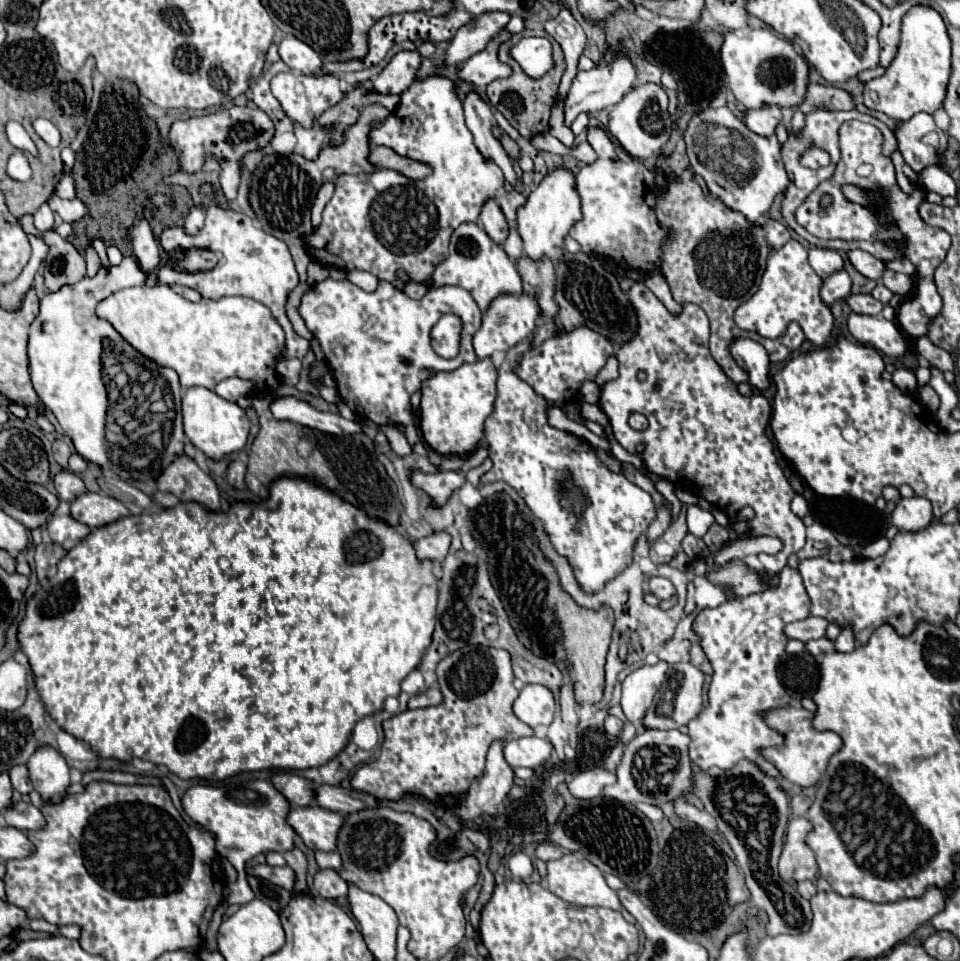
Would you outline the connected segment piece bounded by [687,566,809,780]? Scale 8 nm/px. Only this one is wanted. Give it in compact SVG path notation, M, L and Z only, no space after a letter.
M789 566L781 570L781 582L777 588L763 590L759 594L751 594L745 598L731 598L719 604L717 608L705 608L697 614L693 622L693 632L701 638L701 648L713 666L713 680L709 686L709 706L699 714L699 718L687 724L689 738L691 738L689 756L695 766L699 768L717 766L721 770L729 770L737 762L747 758L747 760L753 760L767 776L773 776L777 780L781 778L777 768L761 756L761 748L783 744L783 736L765 724L763 714L773 708L791 706L791 696L785 692L783 684L777 678L777 664L779 664L779 658L785 654L785 644L789 640L783 628L785 624L803 620L807 616L809 616L809 594L805 592L801 574Z

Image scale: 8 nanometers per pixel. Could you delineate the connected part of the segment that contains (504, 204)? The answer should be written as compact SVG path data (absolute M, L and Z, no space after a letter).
M507 192L503 196L497 196L497 204L501 206L509 226L515 224L515 214L517 214L517 208L521 208L521 204L525 204L525 198L519 194L519 192Z

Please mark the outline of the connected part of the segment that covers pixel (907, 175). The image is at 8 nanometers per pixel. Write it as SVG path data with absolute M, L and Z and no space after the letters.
M899 150L893 152L891 160L893 160L893 166L895 166L895 174L897 174L897 186L899 186L907 196L911 196L911 194L915 192L917 184L919 184L917 174L905 164L905 160L903 160L903 156L901 156Z

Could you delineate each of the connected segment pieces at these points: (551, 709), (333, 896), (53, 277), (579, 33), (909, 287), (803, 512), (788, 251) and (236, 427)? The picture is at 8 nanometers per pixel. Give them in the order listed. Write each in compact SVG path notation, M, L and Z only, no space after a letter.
M525 684L515 700L515 716L531 728L549 726L555 714L555 698L543 684Z
M319 870L315 874L315 890L327 900L337 900L347 896L347 882L333 870Z
M29 215L19 221L25 233L39 236L49 246L49 254L45 258L45 288L49 292L57 292L65 284L77 284L77 280L85 278L85 258L67 240L53 230L37 231Z
M561 4L561 12L557 18L551 18L545 22L545 30L561 44L563 48L566 68L563 78L559 82L558 98L564 100L571 88L573 78L577 76L577 60L583 54L587 44L587 38L581 24L575 20L575 16Z
M887 270L885 276L883 276L883 284L893 292L893 294L899 294L899 296L909 296L913 292L913 278L907 276L907 274L897 274L893 270Z
M797 494L797 496L793 498L793 502L791 502L791 510L795 512L795 516L804 518L810 512L810 506L803 496Z
M789 240L783 248L771 250L761 288L735 310L735 324L747 332L755 332L763 338L779 338L785 334L789 322L797 322L805 332L805 338L815 346L825 346L833 330L831 308L819 298L823 280L813 272L807 262L807 248L797 240Z
M187 388L183 392L183 430L189 442L199 448L207 458L221 460L227 454L239 452L247 444L251 422L243 408L219 398L207 388Z

